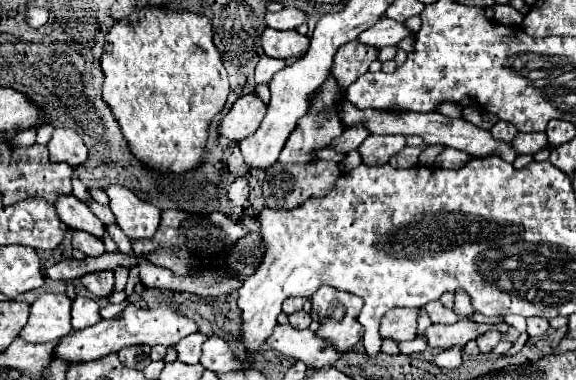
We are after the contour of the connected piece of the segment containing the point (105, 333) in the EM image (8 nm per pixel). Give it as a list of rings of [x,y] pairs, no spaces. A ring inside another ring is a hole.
[[[129,303],[115,319],[99,321],[97,325],[93,325],[89,329],[73,331],[65,339],[59,339],[53,347],[53,355],[57,359],[67,361],[67,363],[85,363],[85,361],[105,357],[109,353],[117,353],[129,345],[165,345],[165,347],[171,347],[179,339],[183,339],[191,333],[197,333],[197,331],[199,331],[199,325],[195,321],[177,313],[171,307],[137,309],[133,303]]]

